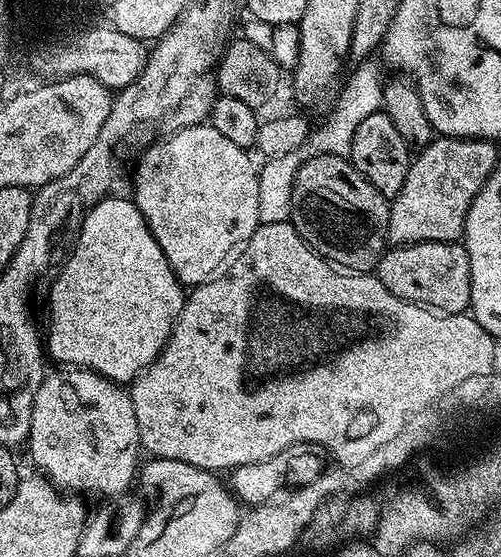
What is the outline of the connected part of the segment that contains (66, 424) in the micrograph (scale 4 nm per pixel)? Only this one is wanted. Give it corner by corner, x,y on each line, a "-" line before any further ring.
85,367
53,370
46,374
45,380
39,385
33,402
27,448
29,447
29,455
33,458
34,465
38,467
34,468
54,487
65,493
102,495
105,499
112,495
124,496
130,490
128,487
138,478
137,451
142,450
139,421
135,421
132,394
122,384
113,383

